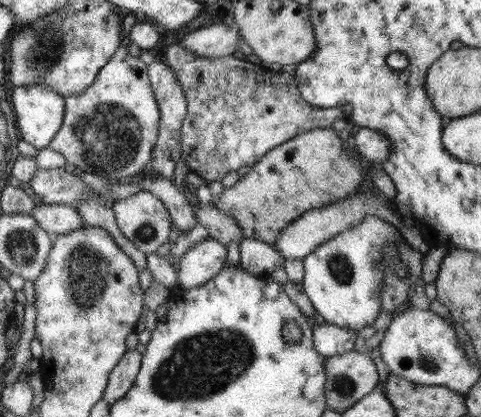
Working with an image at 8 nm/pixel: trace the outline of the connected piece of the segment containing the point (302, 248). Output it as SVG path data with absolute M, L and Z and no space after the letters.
M370 189L370 192L362 192L361 194L350 195L328 204L322 208L312 208L307 210L303 216L291 222L291 224L280 234L274 246L285 259L304 259L308 254L315 252L320 244L327 242L337 235L342 235L344 232L351 230L355 225L361 224L365 217L373 217L389 224L392 224L403 236L403 240L407 245L413 248L420 254L426 255L428 247L431 244L424 240L422 235L414 228L406 228L396 217L393 211L392 200L379 194L377 191Z

